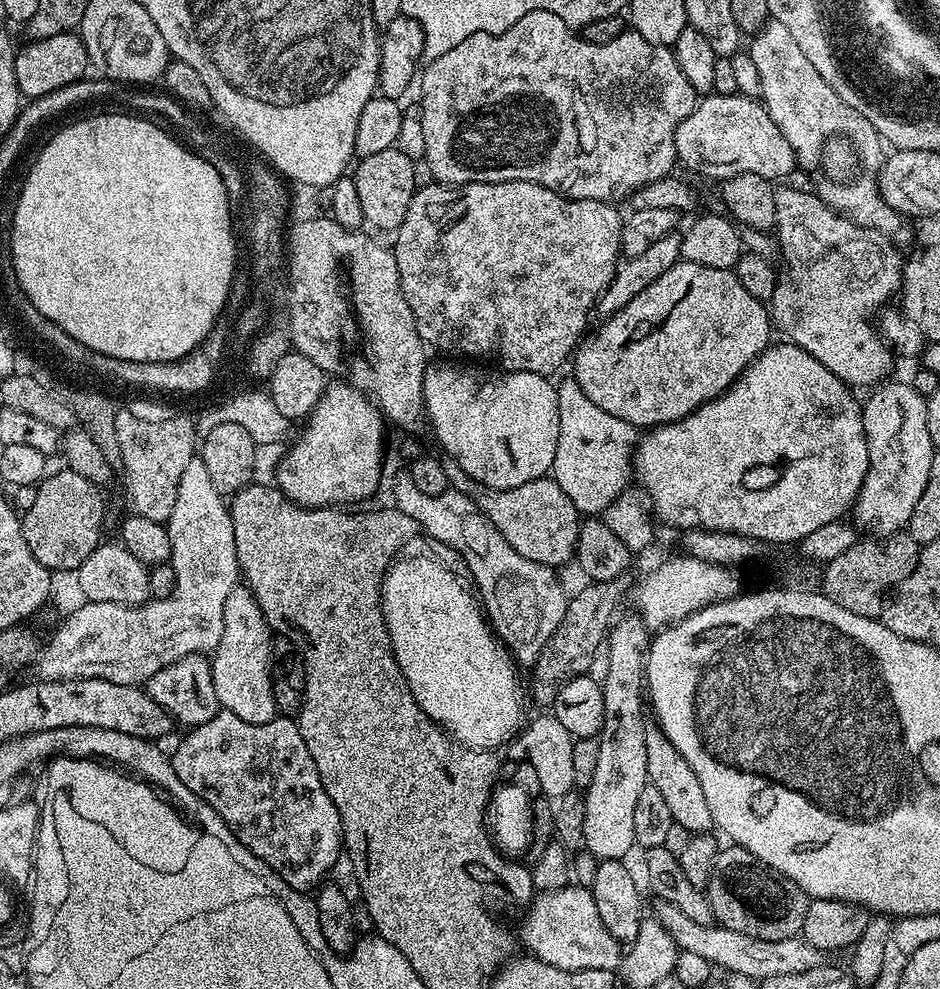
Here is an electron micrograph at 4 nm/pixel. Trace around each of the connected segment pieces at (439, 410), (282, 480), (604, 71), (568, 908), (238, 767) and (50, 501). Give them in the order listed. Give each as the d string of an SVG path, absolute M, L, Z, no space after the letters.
M456 362L460 364L435 364L429 363L428 368L424 371L424 381L422 382L422 390L424 391L424 411L427 419L430 421L430 428L436 431L436 440L449 452L451 459L458 466L462 466L462 470L466 470L466 474L470 474L470 478L474 478L478 482L482 482L486 486L494 489L513 488L514 486L522 486L522 482L530 482L537 480L539 476L548 476L552 471L552 463L554 462L554 450L558 450L558 394L556 393L556 384L549 377L539 376L538 374L530 374L529 372L506 372L503 370L496 372L487 372L487 367L476 366L480 368L467 368L467 363Z
M343 382L332 383L325 387L322 398L318 398L314 410L307 416L303 425L304 433L289 446L288 453L281 458L280 469L276 472L276 480L274 479L275 487L301 508L352 506L355 500L364 500L375 494L376 487L380 484L380 471L384 468L384 415L363 392Z
M534 10L530 14L526 14L522 18L518 18L518 22L514 22L514 26L510 26L505 32L500 34L490 34L489 32L479 32L478 34L470 34L470 38L466 38L466 42L458 42L458 46L454 46L450 50L446 50L446 54L442 54L442 58L434 58L427 61L423 65L422 71L418 76L418 86L420 84L420 136L424 139L424 156L423 163L430 166L433 171L435 183L445 186L470 184L470 183L506 183L511 180L525 180L526 182L537 183L538 186L548 187L554 190L559 196L563 196L569 200L607 200L620 202L620 199L631 197L642 186L646 186L650 182L658 182L658 178L673 175L674 169L677 167L678 159L675 150L675 131L678 130L679 123L682 122L695 108L698 103L698 94L694 90L694 86L690 86L690 82L686 82L686 76L682 74L682 68L678 66L678 58L675 51L669 45L655 44L654 42L646 42L646 38L642 38L642 34L626 30L622 34L618 34L618 38L613 38L611 42L602 42L595 44L594 42L586 42L573 29L566 26L566 22L562 22L562 18L558 18L558 14L550 14L550 10Z
M569 886L567 888L559 888L556 892L541 892L533 895L531 904L527 905L524 916L524 940L522 936L522 944L524 944L529 953L537 956L542 962L550 962L550 966L558 966L562 970L606 970L607 972L619 969L622 957L622 945L619 940L614 938L614 934L610 934L610 930L606 930L606 926L602 923L602 917L598 914L598 906L594 906L594 898L591 891L587 887L575 888Z
M221 710L214 718L210 718L210 722L185 731L185 733L184 741L177 746L176 752L171 753L174 774L178 774L182 786L186 786L186 790L194 790L194 794L198 794L198 798L206 801L219 814L222 822L226 822L226 826L235 834L238 842L242 842L242 846L246 846L254 855L262 858L262 862L266 862L266 866L270 866L270 870L274 870L274 874L278 874L278 878L282 878L282 882L286 882L286 886L299 892L311 893L325 879L323 876L335 866L336 859L339 856L341 859L342 833L338 810L334 806L334 802L330 802L330 794L326 794L326 790L322 786L322 778L318 778L318 766L314 766L314 758L310 758L310 750L306 750L306 742L302 742L299 723L292 718L277 718L265 724L251 724L242 722L242 718L238 718L238 714L230 714Z
M69 470L53 471L45 475L39 484L35 485L36 495L31 507L22 512L20 529L24 532L26 546L30 546L30 554L42 562L53 573L71 573L82 566L86 558L90 558L92 551L102 542L100 531L104 528L104 496L102 488L94 482L88 481L81 474Z

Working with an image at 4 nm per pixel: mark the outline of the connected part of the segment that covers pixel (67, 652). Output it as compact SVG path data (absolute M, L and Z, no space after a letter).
M198 458L190 460L186 464L185 470L182 471L182 478L181 482L178 483L178 494L175 499L173 513L170 514L166 527L170 534L170 546L172 547L170 563L174 570L174 578L176 579L176 587L171 589L170 595L164 600L149 599L148 603L143 606L115 604L114 602L94 602L93 600L81 603L81 608L74 609L57 626L56 633L49 638L48 642L46 640L46 643L41 647L38 657L38 665L40 664L40 672L38 672L39 679L81 680L82 678L106 678L110 682L140 686L147 682L151 676L158 674L158 670L170 666L178 658L186 658L187 656L195 656L197 654L211 654L216 651L218 642L222 638L222 610L226 606L226 597L230 594L232 588L237 587L241 575L240 567L236 561L236 551L234 550L234 534L229 505L226 503L225 497L220 496L218 490L214 490L214 486L210 486L210 474L207 473L206 466L202 466L202 462Z

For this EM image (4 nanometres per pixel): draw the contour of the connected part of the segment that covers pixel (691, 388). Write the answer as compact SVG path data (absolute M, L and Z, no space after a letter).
M685 260L670 266L662 278L650 282L642 294L630 298L622 310L603 323L593 336L588 334L581 339L574 353L574 378L594 406L614 414L614 418L622 418L622 422L637 430L681 420L698 406L722 395L742 370L763 354L770 343L768 335L774 332L765 301L749 294L738 282L735 271L714 270Z

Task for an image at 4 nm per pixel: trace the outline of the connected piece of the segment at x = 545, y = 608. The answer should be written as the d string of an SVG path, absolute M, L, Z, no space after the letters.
M400 474L392 484L391 503L398 510L402 510L402 514L410 514L410 518L421 529L424 527L438 543L449 544L464 559L464 564L476 583L475 591L492 631L496 633L500 643L511 652L517 665L532 666L548 639L558 630L570 599L569 593L564 593L564 588L556 577L557 573L544 564L530 562L530 558L522 558L522 554L518 554L518 550L514 550L514 546L510 546L510 542L506 542L506 538L498 534L496 527L485 518L482 509L470 498L466 498L466 494L446 490L442 494L431 496L418 490L418 486L414 486L407 474Z

